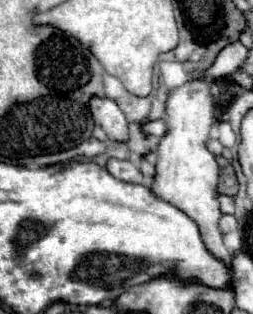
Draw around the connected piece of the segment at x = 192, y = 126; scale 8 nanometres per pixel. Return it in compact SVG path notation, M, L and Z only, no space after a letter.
M197 77L197 79L191 79L191 81L187 81L187 83L183 83L183 85L179 85L179 87L175 87L173 91L169 91L169 97L167 97L167 107L165 107L165 113L167 113L167 133L161 137L161 141L159 141L159 145L157 145L157 155L159 155L159 161L157 161L157 175L155 175L155 181L153 181L153 185L151 185L151 189L153 189L153 193L157 195L157 197L161 197L161 199L165 199L165 201L169 201L171 205L175 205L177 209L181 209L183 213L187 213L197 225L199 225L199 229L201 229L201 237L203 237L203 241L205 241L205 245L207 245L207 249L217 257L217 259L221 259L221 261L229 261L231 259L231 255L227 253L227 249L225 249L225 245L223 245L223 239L221 239L221 233L222 234L229 234L229 233L223 233L223 231L219 231L219 219L221 219L221 211L219 211L219 193L217 193L217 183L219 183L219 165L217 165L217 161L215 161L215 155L207 149L207 139L209 139L209 131L211 131L211 127L213 127L213 123L215 123L215 105L213 105L213 95L211 95L211 87L209 87L209 79L205 79L205 77Z

